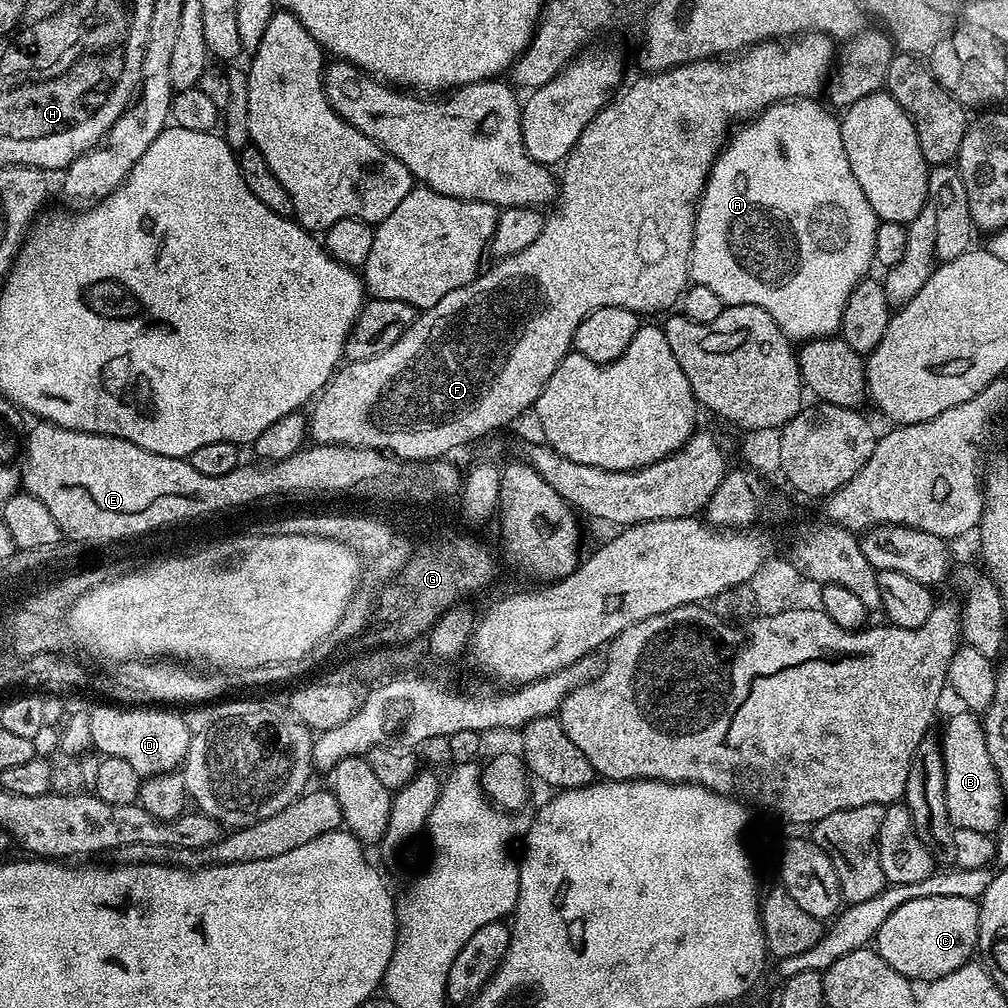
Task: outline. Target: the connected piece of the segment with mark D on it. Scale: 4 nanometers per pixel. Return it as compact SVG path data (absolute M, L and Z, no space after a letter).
M104 702L101 705L101 708L91 709L90 720L92 746L95 751L100 751L101 757L126 758L126 762L130 762L130 766L138 770L141 778L157 776L163 772L175 772L183 765L194 732L193 729L188 729L187 722L176 713L179 711L161 710L156 706L117 706L111 702Z

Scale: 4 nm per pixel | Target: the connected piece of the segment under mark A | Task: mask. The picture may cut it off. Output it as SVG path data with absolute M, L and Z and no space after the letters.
M812 98L779 101L731 133L724 149L716 157L708 181L704 183L704 195L698 201L696 237L692 243L692 257L688 263L692 284L701 284L709 290L714 290L714 294L722 298L725 306L745 304L766 310L766 314L774 318L776 325L793 342L819 340L821 336L839 333L842 314L846 310L850 294L860 285L860 281L871 273L868 271L874 268L874 234L878 223L876 215L870 201L866 199L862 186L858 186L858 178L854 178L854 170L850 170L850 158L846 158L846 146L842 146L839 119L835 115L832 117L822 105L816 103L820 102Z

